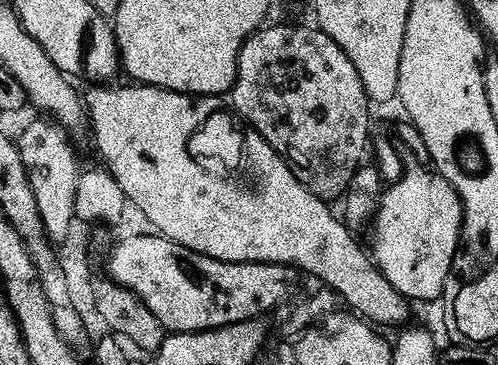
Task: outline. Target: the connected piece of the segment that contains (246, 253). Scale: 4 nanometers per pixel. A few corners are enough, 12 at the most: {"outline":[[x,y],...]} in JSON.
{"outline":[[90,85],[129,206],[179,247],[307,271],[355,315],[411,304],[331,204],[245,132],[254,187],[188,157],[191,96]]}

